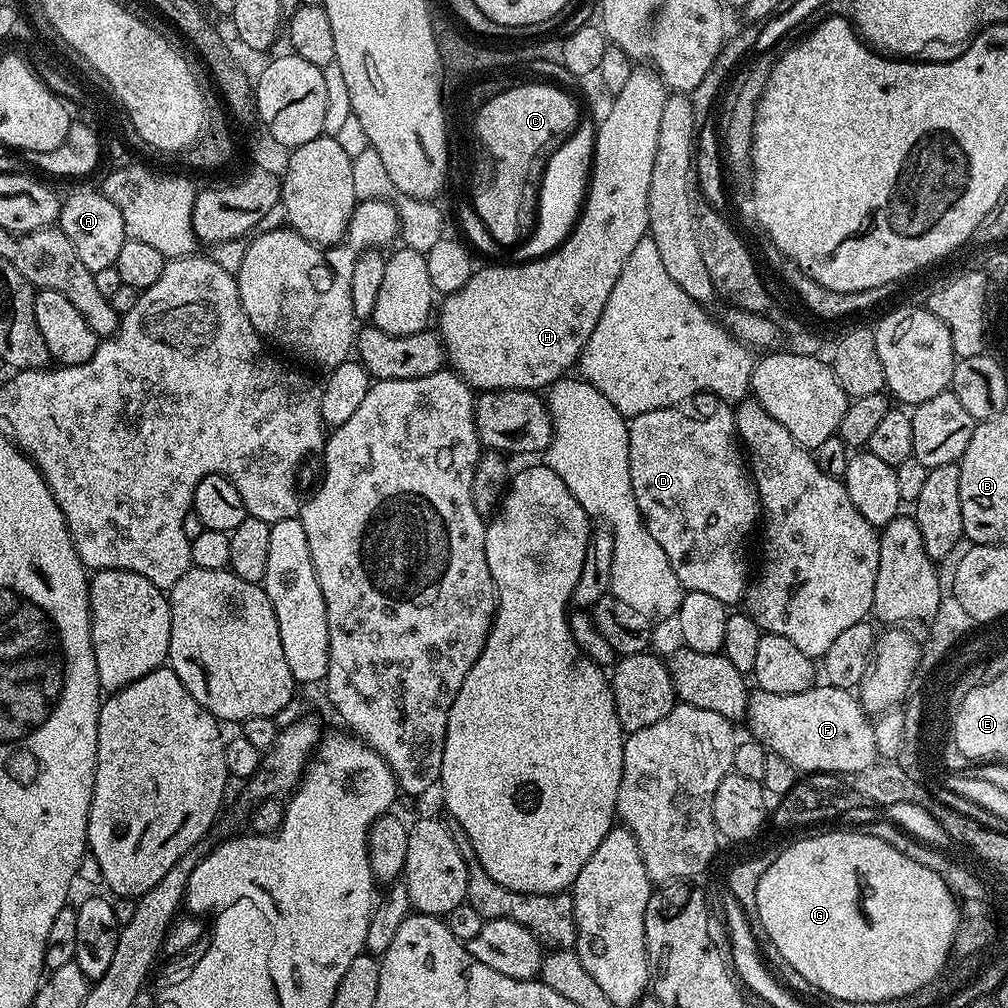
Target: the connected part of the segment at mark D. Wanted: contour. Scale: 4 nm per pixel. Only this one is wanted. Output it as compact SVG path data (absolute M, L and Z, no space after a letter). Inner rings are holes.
M699 392L696 396L686 398L674 406L666 406L662 410L650 410L646 414L631 417L628 426L628 441L630 442L630 482L634 486L634 498L638 502L638 510L644 519L644 525L650 530L654 542L662 546L666 558L670 558L670 566L674 566L674 574L678 574L680 587L698 594L711 594L726 606L736 606L745 599L750 575L748 576L748 560L744 557L744 543L762 516L760 495L756 492L756 484L752 481L751 471L746 463L745 453L736 435L736 414L729 401L715 396L712 392Z

